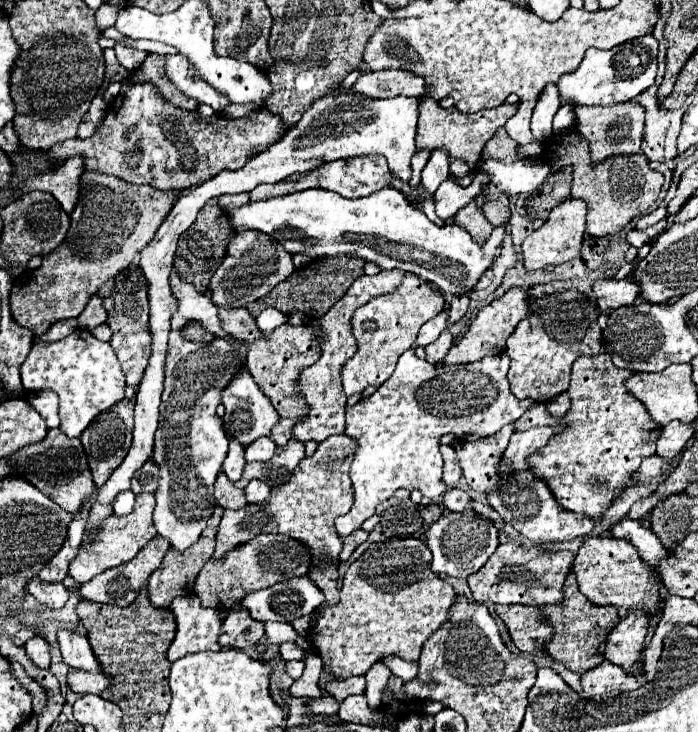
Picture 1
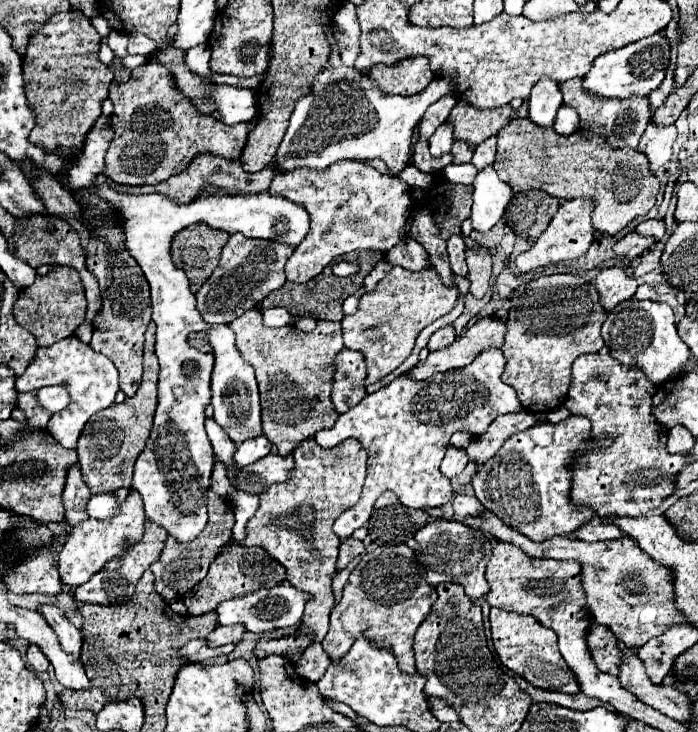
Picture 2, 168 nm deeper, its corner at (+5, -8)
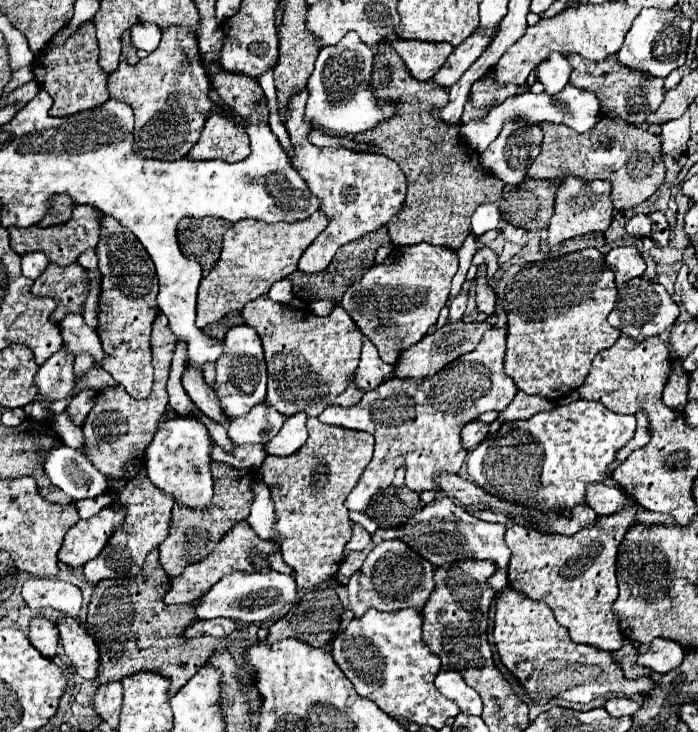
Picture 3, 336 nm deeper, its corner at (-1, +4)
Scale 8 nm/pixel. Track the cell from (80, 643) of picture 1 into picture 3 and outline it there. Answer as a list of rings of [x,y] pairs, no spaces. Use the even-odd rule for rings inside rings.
[[[31,576],[23,582],[23,600],[29,608],[43,608],[51,606],[57,610],[67,612],[75,620],[81,608],[81,592],[77,586],[57,580],[57,578],[37,578]]]

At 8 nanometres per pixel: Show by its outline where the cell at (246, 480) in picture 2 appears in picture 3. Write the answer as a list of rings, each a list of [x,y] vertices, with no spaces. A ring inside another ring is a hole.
[[[241,444],[241,446],[233,446],[231,452],[223,452],[219,446],[213,446],[211,458],[215,462],[225,462],[225,464],[231,464],[235,468],[257,470],[263,464],[263,460],[267,458],[267,454],[265,454],[261,444]]]

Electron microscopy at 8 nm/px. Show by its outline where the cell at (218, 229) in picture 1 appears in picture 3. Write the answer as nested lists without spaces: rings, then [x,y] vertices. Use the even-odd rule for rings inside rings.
[[[183,218],[177,228],[181,252],[197,260],[203,268],[203,276],[211,272],[221,254],[223,234],[231,222],[223,218]]]

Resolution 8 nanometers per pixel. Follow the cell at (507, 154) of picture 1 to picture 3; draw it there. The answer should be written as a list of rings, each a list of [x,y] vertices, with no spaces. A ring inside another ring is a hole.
[[[603,118],[591,132],[577,134],[575,130],[563,124],[543,122],[545,140],[541,154],[529,168],[531,178],[545,180],[563,180],[563,176],[579,176],[579,178],[605,178],[613,184],[613,206],[615,210],[627,210],[643,200],[647,200],[661,186],[665,178],[665,166],[661,158],[661,138],[639,128],[627,124],[619,118]]]

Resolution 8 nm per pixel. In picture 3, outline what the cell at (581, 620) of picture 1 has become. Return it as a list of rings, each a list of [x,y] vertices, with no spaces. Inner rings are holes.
[[[627,640],[625,646],[617,652],[613,652],[615,660],[619,660],[623,672],[625,672],[625,678],[629,680],[637,680],[641,676],[649,676],[649,678],[655,678],[655,672],[651,672],[649,668],[639,668],[637,664],[637,650],[631,646],[631,642]]]

